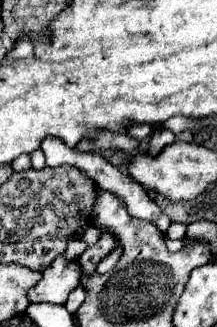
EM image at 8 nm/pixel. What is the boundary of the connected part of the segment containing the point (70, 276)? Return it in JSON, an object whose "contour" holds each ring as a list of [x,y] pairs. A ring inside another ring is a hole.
{"contour":[[[56,257],[50,267],[42,269],[42,279],[28,291],[30,303],[54,303],[64,305],[68,293],[80,285],[80,267]]]}

